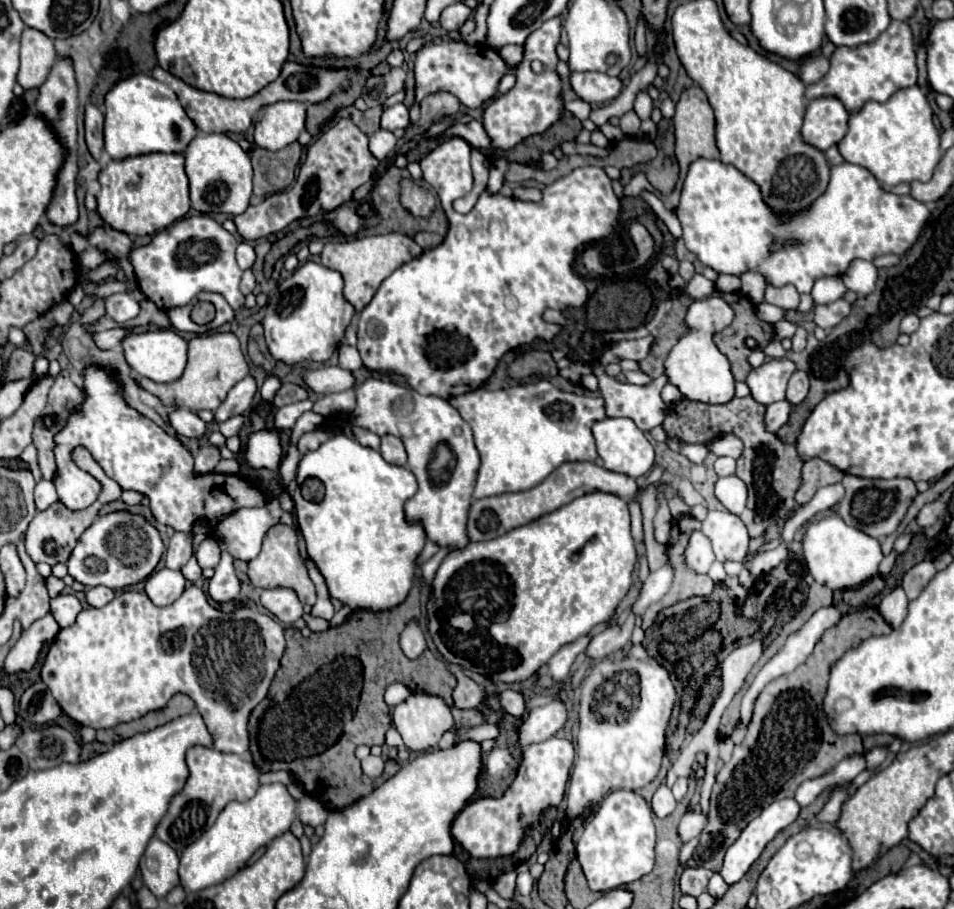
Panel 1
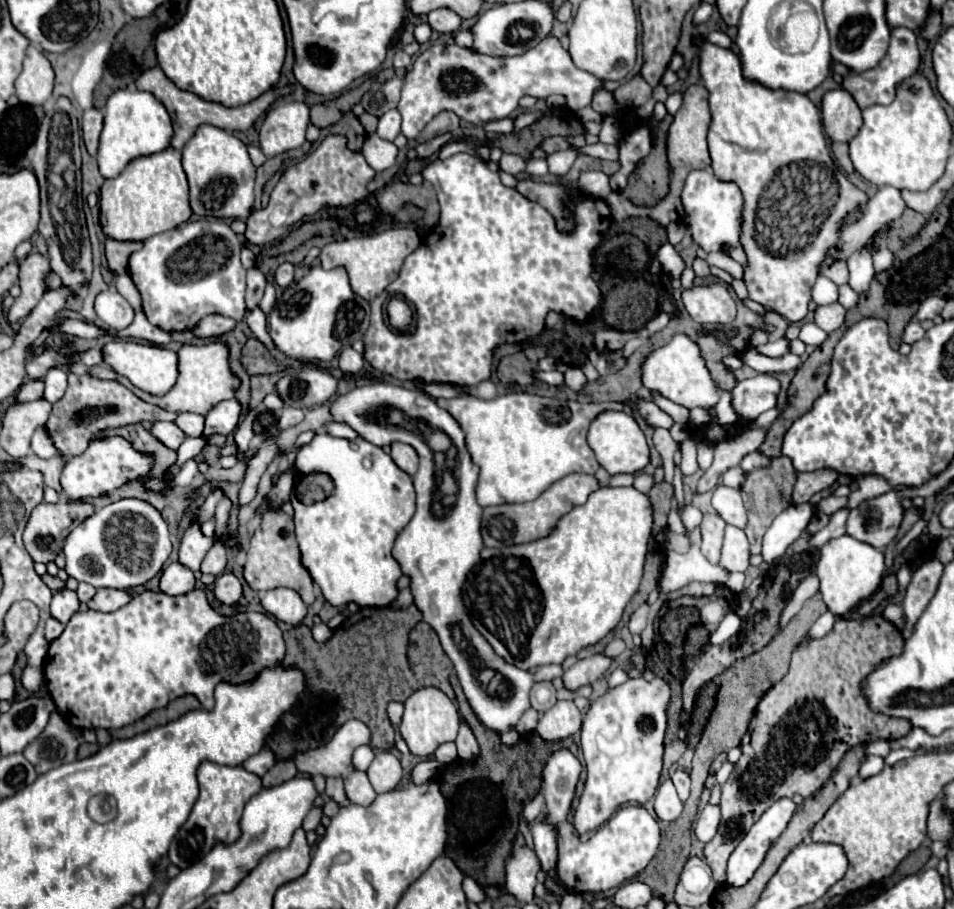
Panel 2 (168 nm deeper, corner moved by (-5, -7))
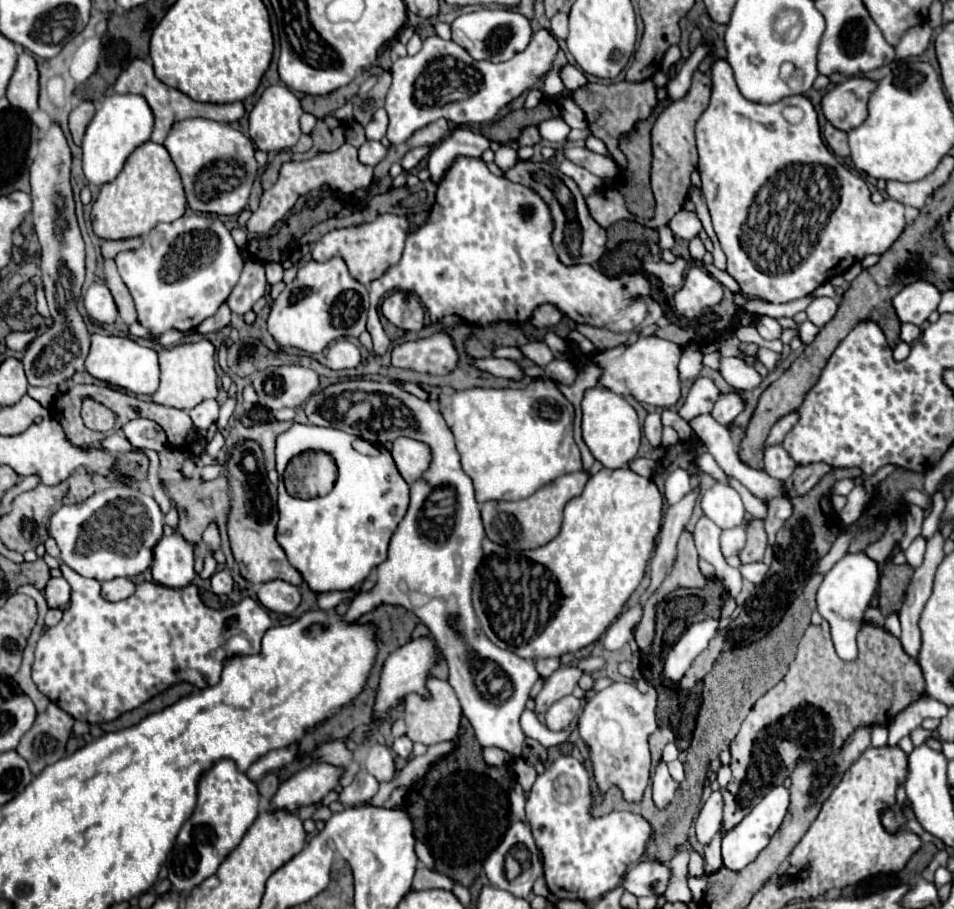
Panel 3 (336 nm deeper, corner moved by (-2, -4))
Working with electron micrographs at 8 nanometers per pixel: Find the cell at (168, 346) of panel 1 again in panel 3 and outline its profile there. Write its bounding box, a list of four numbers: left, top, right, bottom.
[87,335,159,395]

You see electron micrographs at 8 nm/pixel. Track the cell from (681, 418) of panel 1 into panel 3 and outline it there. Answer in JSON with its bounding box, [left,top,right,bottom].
[741,519,767,563]

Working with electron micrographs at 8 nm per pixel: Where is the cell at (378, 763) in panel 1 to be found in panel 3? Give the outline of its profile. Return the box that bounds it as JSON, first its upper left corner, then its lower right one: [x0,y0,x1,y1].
[365,745,395,783]

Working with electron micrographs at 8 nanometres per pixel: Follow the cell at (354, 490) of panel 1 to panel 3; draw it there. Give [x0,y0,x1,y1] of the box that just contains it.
[275,423,409,593]

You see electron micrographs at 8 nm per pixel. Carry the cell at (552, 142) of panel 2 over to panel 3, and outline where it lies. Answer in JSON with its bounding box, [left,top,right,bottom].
[519,127,541,147]

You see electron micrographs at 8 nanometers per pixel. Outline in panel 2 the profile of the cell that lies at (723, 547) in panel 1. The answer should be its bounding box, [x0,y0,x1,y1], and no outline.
[720,526,750,572]

